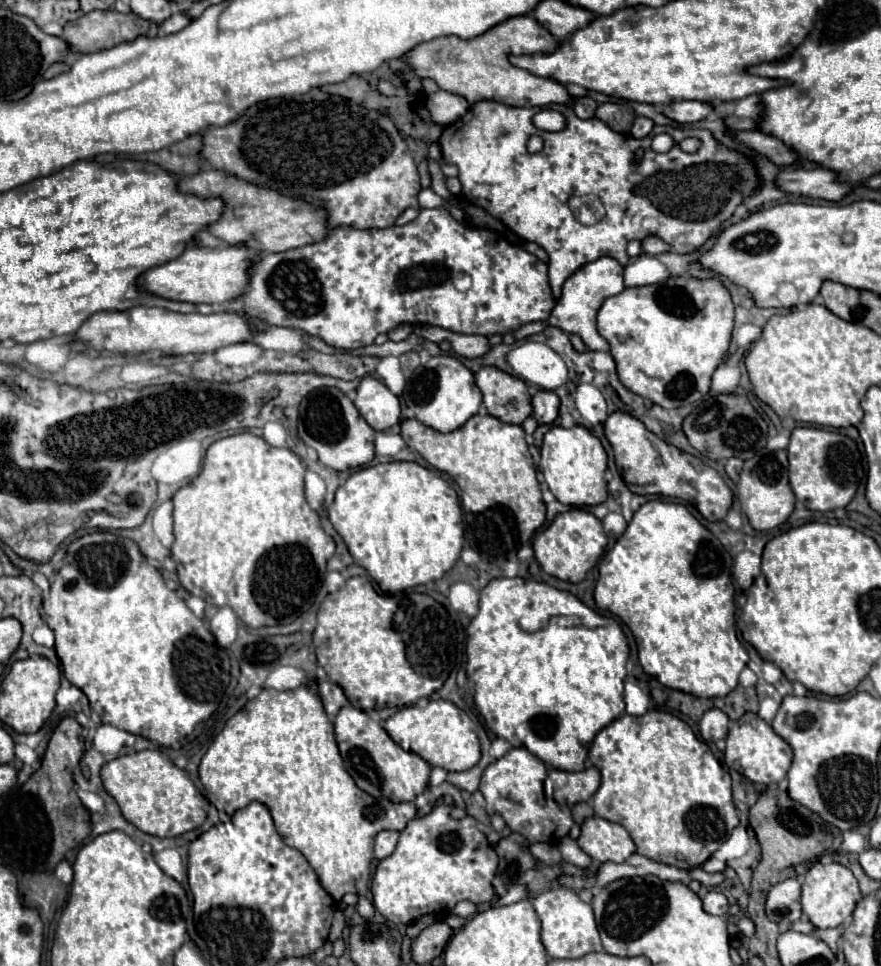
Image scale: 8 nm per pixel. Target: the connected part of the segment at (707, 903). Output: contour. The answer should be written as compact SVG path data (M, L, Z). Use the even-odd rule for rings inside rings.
M710 890L704 898L704 910L708 914L714 914L714 916L726 916L728 914L728 900L722 892L716 892L716 890Z

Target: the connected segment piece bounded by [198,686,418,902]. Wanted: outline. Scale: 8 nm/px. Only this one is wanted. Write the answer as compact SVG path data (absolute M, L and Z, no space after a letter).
M306 686L286 692L262 688L256 698L248 700L246 706L224 724L224 730L204 754L198 766L198 775L206 798L228 816L254 800L266 804L272 812L276 832L288 846L306 856L310 866L316 870L320 884L336 902L340 902L346 892L354 892L358 896L368 892L376 834L382 830L400 832L418 814L418 808L412 802L394 804L386 798L376 800L354 784L338 752L334 724L322 710L322 698Z

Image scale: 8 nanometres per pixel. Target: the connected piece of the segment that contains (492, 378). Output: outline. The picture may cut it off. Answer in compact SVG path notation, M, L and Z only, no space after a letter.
M486 366L476 372L476 386L484 394L488 414L494 418L508 424L522 424L532 414L530 394L524 380Z

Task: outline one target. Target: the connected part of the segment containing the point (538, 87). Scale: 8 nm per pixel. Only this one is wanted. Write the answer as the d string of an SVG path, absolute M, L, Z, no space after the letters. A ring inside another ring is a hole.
M516 16L470 40L454 36L434 38L418 44L406 56L418 78L432 78L442 90L460 94L470 104L480 100L496 100L506 106L572 104L572 96L560 82L538 78L528 70L510 66L510 54L550 54L550 50L558 50L558 40L544 26L538 26L536 18Z

